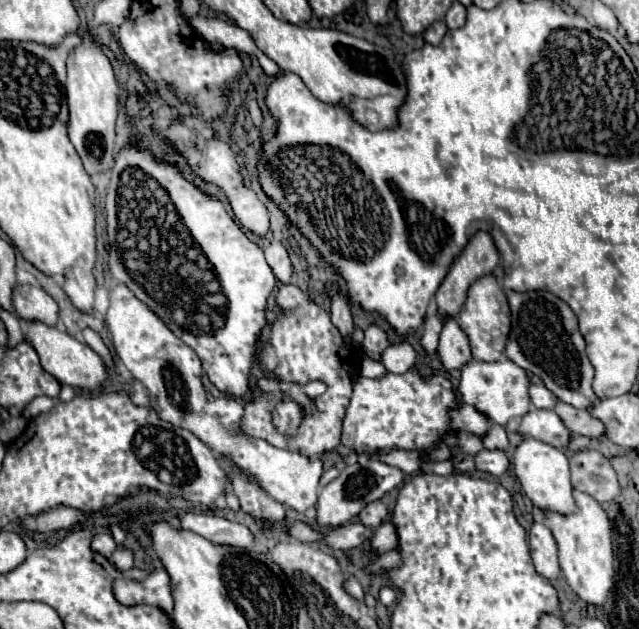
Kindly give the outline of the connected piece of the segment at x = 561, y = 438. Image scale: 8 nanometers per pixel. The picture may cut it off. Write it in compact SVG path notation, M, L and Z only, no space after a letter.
M532 408L522 418L518 432L556 448L566 448L572 438L572 432L566 430L564 422L558 418L558 414L554 414L554 410L538 410L538 408Z

